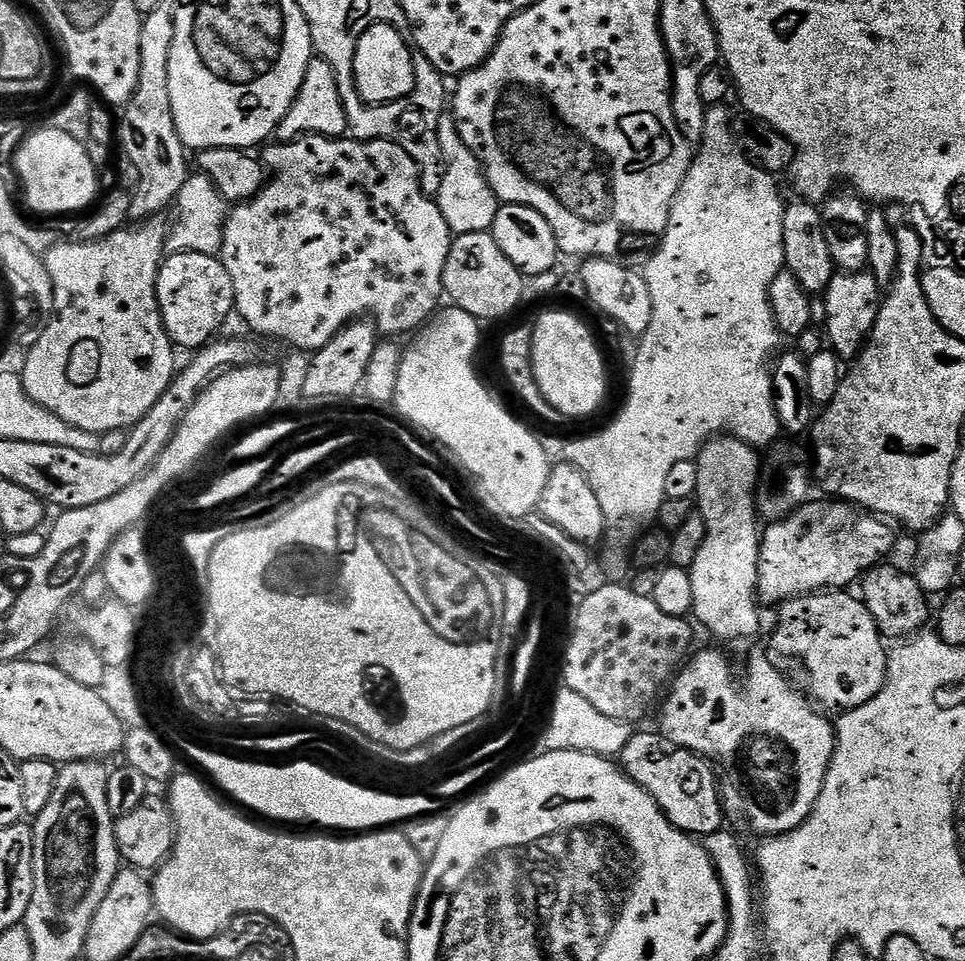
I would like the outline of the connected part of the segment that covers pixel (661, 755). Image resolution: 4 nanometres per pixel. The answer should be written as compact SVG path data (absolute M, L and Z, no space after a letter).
M636 730L633 731L630 742L626 742L626 750L620 752L618 763L634 783L650 793L668 821L678 830L703 838L725 827L720 788L712 773L713 765L705 757L691 752L689 748L669 744L659 731Z

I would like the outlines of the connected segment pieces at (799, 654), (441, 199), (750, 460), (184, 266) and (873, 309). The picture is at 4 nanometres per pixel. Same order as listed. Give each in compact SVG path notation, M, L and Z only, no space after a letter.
M821 590L802 596L794 596L790 600L783 601L778 608L780 617L776 620L776 648L784 656L789 656L792 660L800 660L801 666L808 671L808 684L812 687L812 692L810 691L811 699L825 709L840 708L839 710L847 710L870 702L870 698L874 698L884 689L884 683L888 677L889 649L887 647L884 648L884 644L886 645L885 637L881 636L870 610L864 605L863 599L859 595L851 596L850 593L851 591L848 590Z
M446 114L440 120L438 142L442 146L445 165L442 186L434 199L442 210L442 218L446 218L450 230L456 236L491 230L501 203L496 199L494 190L488 185L488 179L484 177L484 168L480 160L462 142L451 115Z
M720 434L709 439L695 459L698 484L694 504L706 522L706 539L690 569L690 582L694 585L691 615L696 616L697 625L708 628L709 634L720 640L740 640L760 628L756 562L760 556L762 528L756 525L756 489L762 460L756 455L753 445Z
M173 252L161 263L160 273L156 279L156 297L166 334L177 349L203 348L219 333L216 331L227 322L228 315L230 317L233 315L236 306L234 282L230 282L230 274L226 274L226 266L219 255L207 256L197 252Z
M868 270L862 272L842 272L837 271L829 282L824 300L824 324L826 329L826 340L830 345L831 351L840 357L841 361L851 362L860 354L860 349L868 342L868 336L872 333L874 322L878 318L880 301L882 299L882 288L872 277Z

